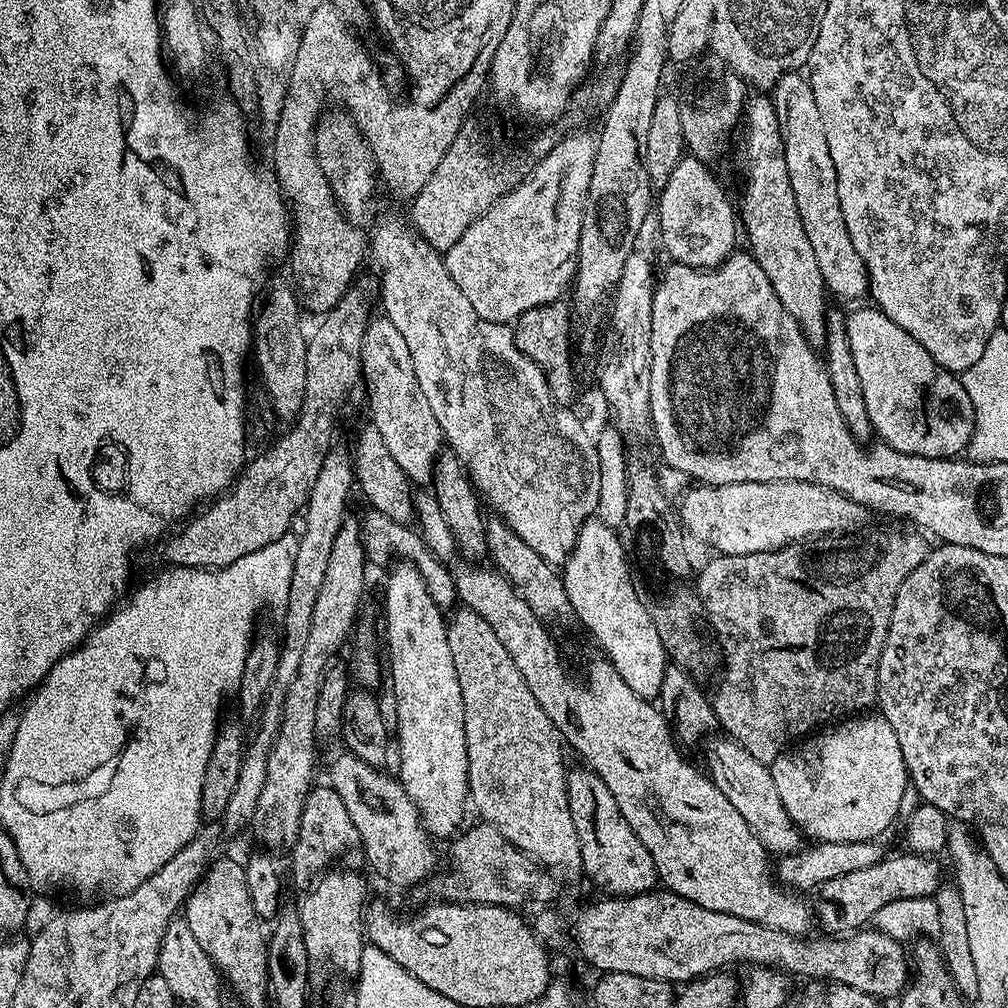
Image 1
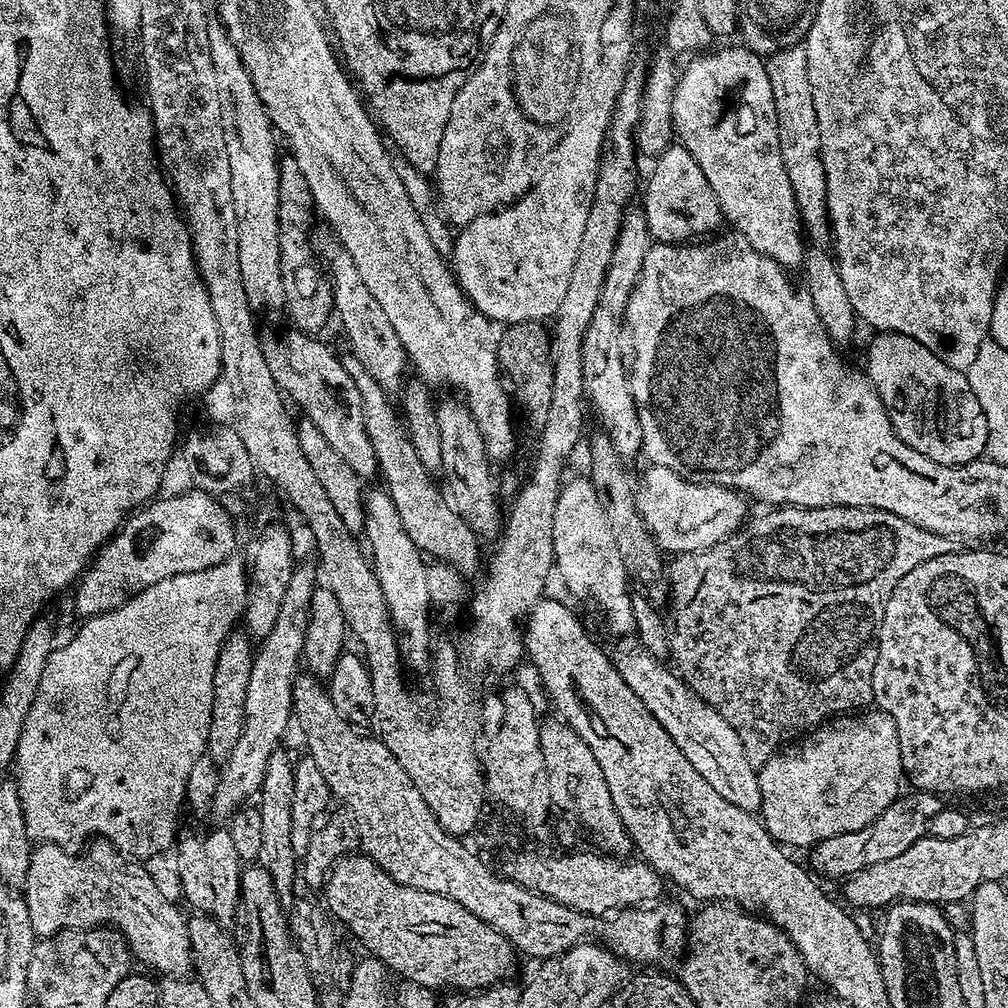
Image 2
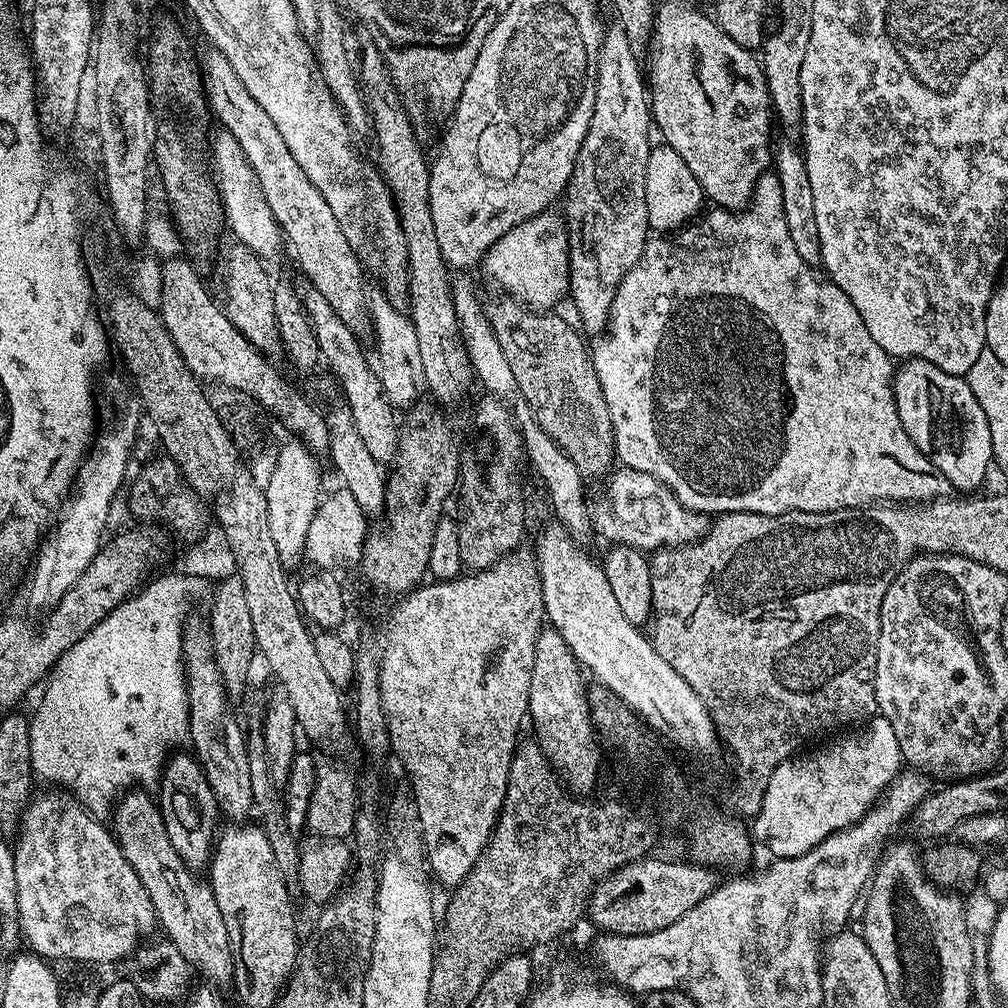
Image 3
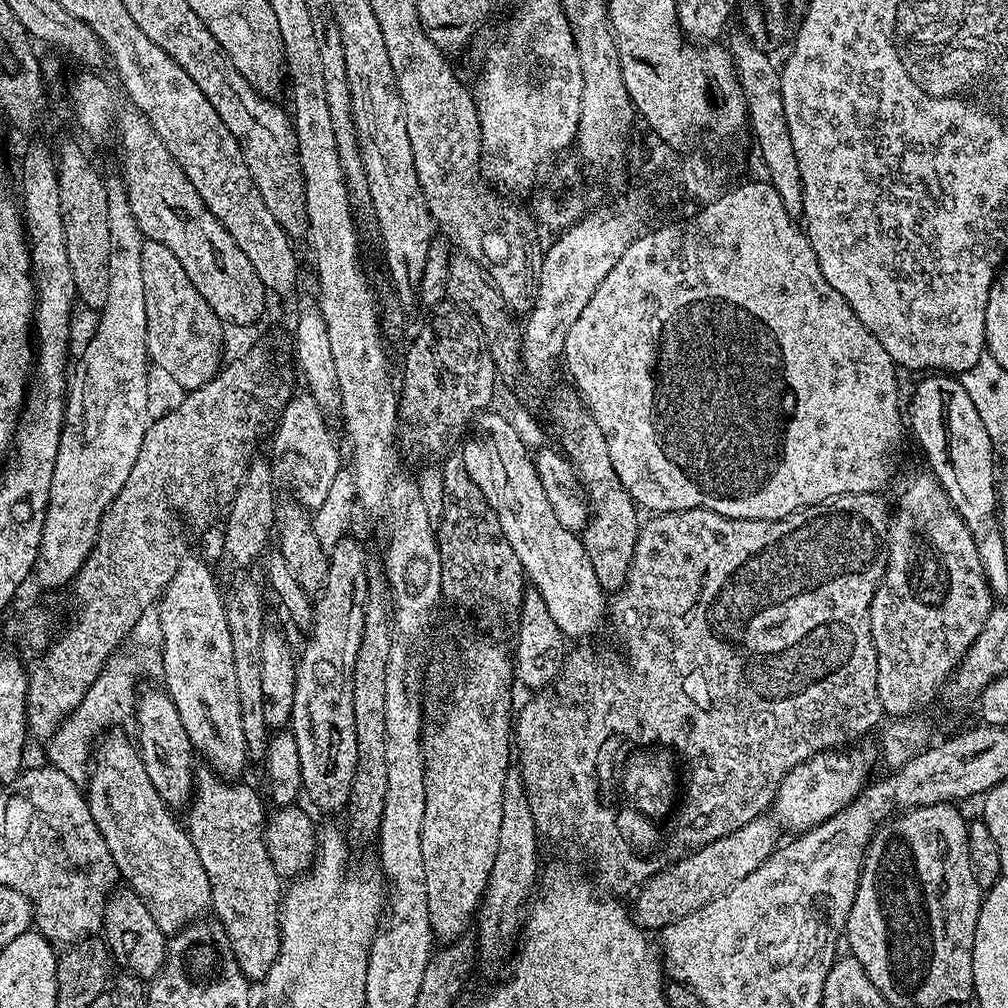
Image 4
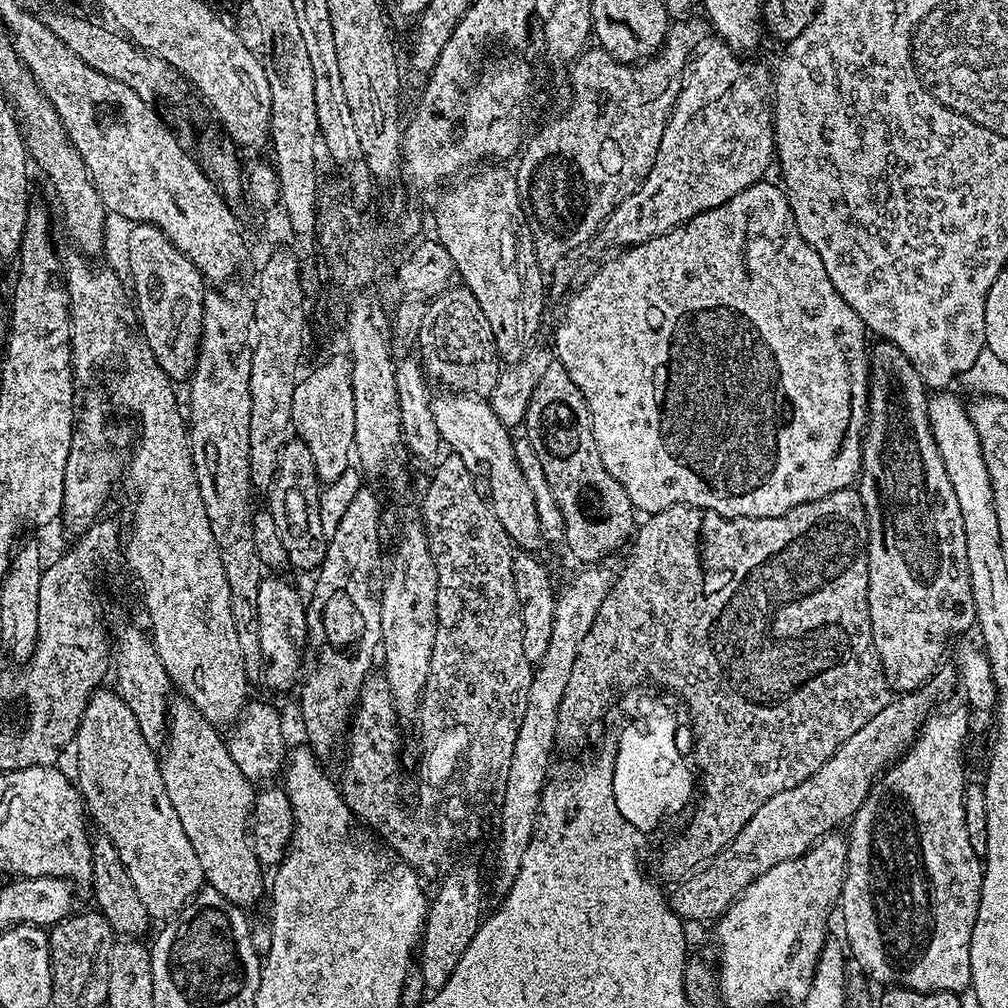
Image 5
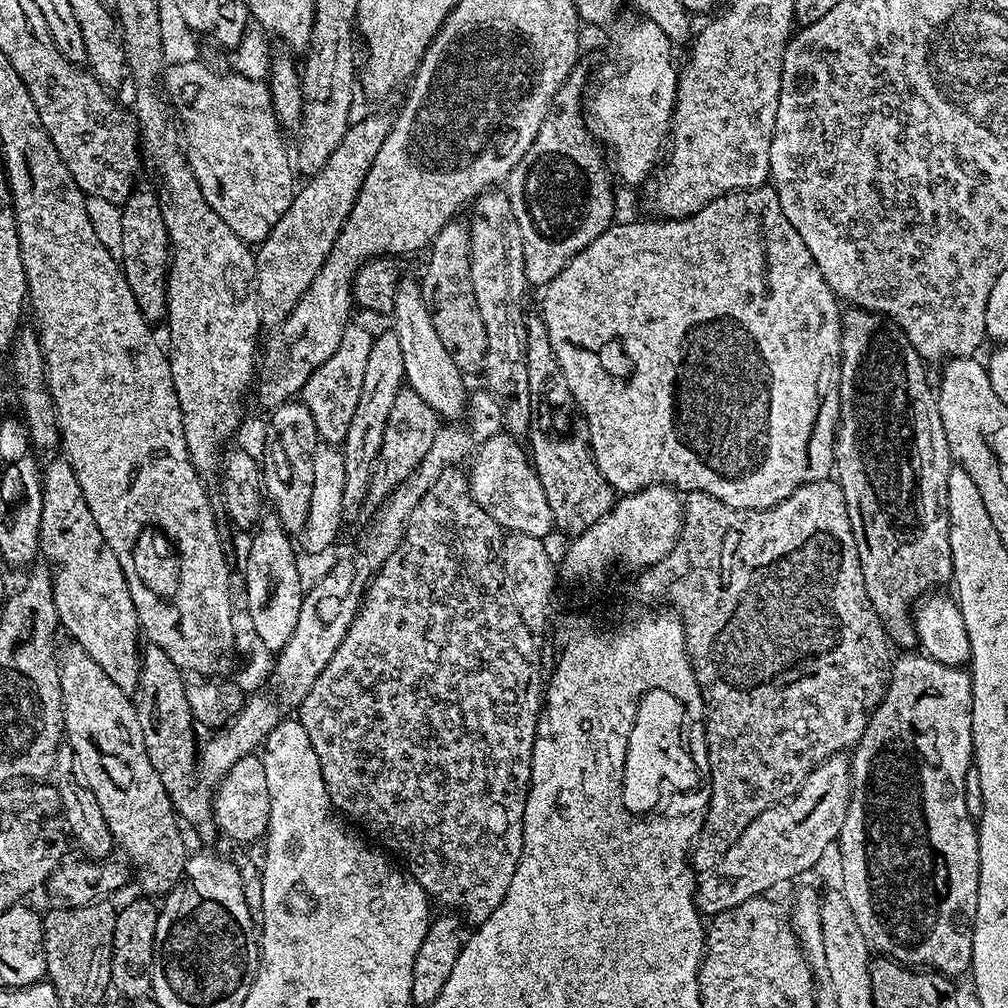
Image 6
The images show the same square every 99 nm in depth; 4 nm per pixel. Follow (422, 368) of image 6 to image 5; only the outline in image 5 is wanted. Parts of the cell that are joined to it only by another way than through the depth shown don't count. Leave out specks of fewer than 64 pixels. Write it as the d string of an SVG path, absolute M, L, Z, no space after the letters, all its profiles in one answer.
M451 390L436 392L431 397L431 403L441 441L447 447L449 444L452 447L449 449L460 456L462 462L466 462L466 470L470 470L472 477L482 485L492 513L512 539L513 545L520 547L521 544L524 547L521 549L536 550L542 544L542 537L534 494L516 461L513 433L498 422L496 409L487 399Z

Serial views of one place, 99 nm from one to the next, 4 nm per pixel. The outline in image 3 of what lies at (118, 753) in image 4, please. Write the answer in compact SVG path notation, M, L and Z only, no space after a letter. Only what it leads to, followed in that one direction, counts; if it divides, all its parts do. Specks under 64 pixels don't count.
M128 790L115 801L110 816L111 831L120 843L122 854L126 854L126 862L130 862L138 878L142 878L142 886L146 886L146 894L150 894L159 927L164 927L163 935L178 946L178 954L182 954L195 971L197 968L208 979L205 981L209 985L231 985L230 938L226 934L226 922L222 922L222 913L218 911L211 883L207 879L199 880L196 877L199 875L182 862L178 850L174 850L170 842L170 834L166 834L159 803L144 792L147 791Z

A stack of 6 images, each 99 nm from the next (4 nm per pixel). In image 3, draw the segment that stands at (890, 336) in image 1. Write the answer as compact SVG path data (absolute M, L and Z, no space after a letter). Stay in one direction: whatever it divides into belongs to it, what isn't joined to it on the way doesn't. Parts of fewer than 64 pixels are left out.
M905 359L904 364L895 369L892 377L894 402L898 406L900 425L910 434L914 446L923 456L927 456L935 468L948 479L953 489L961 488L961 493L968 494L988 476L988 464L993 463L992 443L990 442L990 422L986 422L986 414L982 414L982 406L978 406L978 398L974 398L974 390L970 390L967 379L955 376L925 360Z

